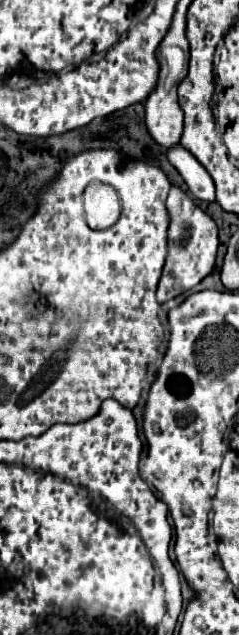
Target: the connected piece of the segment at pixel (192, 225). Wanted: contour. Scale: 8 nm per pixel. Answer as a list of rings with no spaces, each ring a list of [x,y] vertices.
[[[171,187],[167,197],[167,209],[171,213],[169,225],[169,257],[157,287],[157,301],[167,303],[169,299],[183,295],[185,291],[193,289],[199,281],[203,281],[215,267],[217,259],[217,225],[215,221],[181,189]]]

